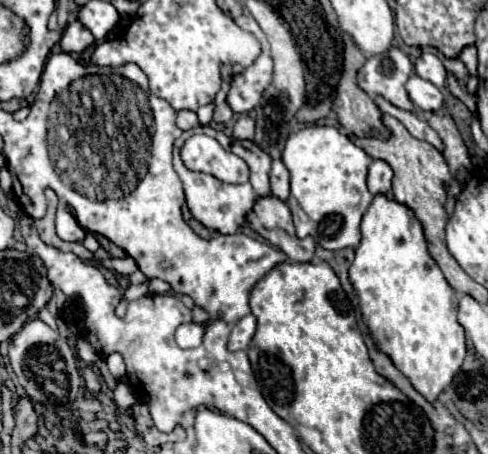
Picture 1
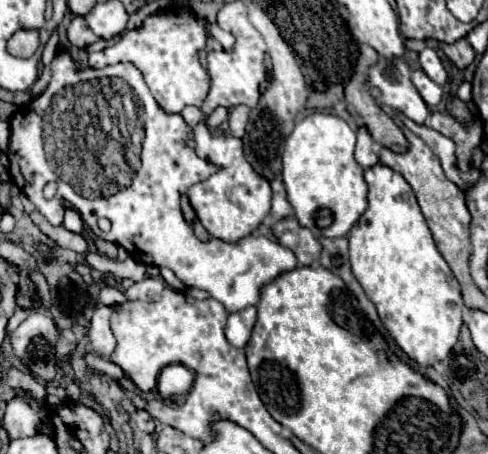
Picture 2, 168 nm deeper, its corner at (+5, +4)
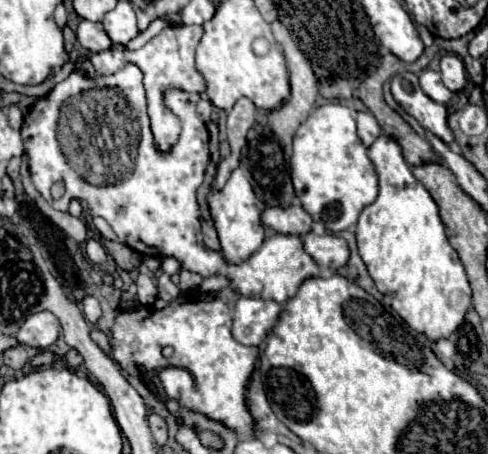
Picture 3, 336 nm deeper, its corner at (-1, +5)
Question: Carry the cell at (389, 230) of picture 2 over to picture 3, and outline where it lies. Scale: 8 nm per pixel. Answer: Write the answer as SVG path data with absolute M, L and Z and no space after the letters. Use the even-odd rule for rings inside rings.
M379 135L375 143L367 149L367 155L373 161L379 175L379 195L359 215L357 231L355 231L359 255L365 261L367 271L373 277L377 289L391 299L391 307L415 331L425 333L433 341L441 337L449 337L463 323L465 313L471 307L471 287L467 283L465 267L445 235L445 225L439 217L439 207L429 195L429 191L423 187L423 183L419 183L413 177L411 167L407 165L401 147L393 137Z

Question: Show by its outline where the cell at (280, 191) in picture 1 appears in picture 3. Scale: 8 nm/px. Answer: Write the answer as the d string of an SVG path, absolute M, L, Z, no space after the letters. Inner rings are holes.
M291 205L287 209L265 209L261 221L263 225L269 225L283 235L297 235L297 237L307 235L313 225L309 213L299 205Z

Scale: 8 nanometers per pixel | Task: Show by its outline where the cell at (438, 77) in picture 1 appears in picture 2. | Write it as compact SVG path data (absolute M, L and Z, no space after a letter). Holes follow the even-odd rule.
M425 48L421 54L419 54L419 64L423 68L423 72L433 80L437 82L439 86L443 86L447 82L447 72L443 68L443 62L439 60L437 52L431 50L431 48Z

